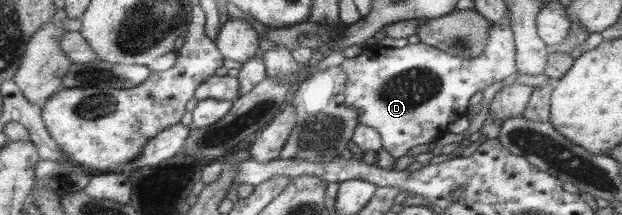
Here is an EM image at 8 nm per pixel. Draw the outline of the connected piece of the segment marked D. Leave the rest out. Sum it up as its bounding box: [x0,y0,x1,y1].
[340,23,516,158]

